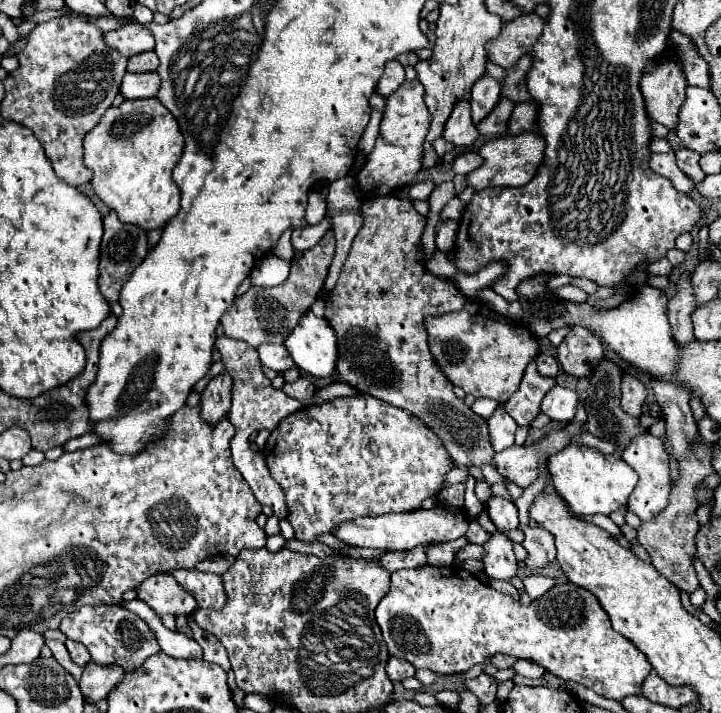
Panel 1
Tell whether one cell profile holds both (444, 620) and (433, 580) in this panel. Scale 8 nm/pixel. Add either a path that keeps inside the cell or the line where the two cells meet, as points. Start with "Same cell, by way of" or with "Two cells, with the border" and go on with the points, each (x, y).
Same cell, by way of (434, 625), (418, 611)

